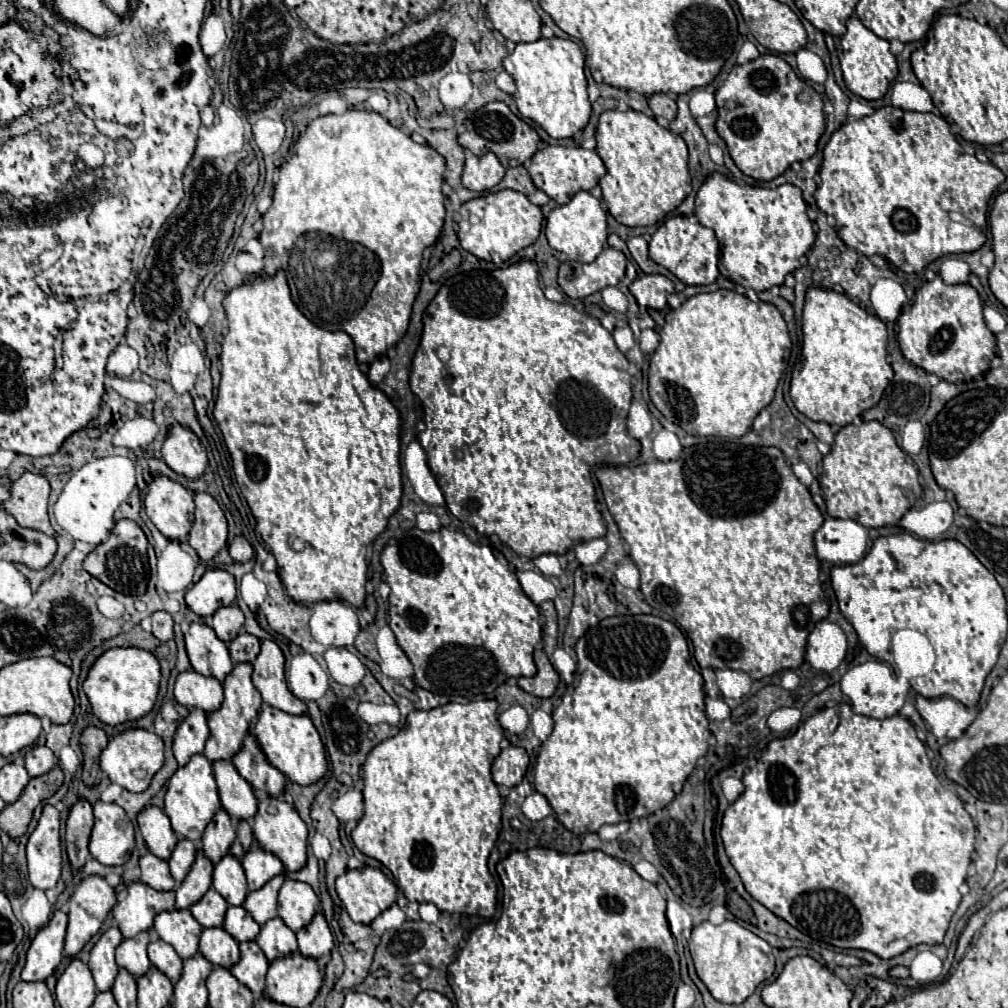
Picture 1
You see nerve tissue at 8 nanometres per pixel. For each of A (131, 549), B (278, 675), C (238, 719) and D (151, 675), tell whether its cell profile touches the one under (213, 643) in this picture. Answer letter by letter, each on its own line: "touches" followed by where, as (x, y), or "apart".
A: apart
B: apart
C: touches (227, 673)
D: apart

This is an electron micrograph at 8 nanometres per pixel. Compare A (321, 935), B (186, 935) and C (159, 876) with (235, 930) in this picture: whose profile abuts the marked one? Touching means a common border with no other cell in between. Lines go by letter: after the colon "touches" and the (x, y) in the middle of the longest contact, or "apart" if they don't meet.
A: apart
B: apart
C: apart

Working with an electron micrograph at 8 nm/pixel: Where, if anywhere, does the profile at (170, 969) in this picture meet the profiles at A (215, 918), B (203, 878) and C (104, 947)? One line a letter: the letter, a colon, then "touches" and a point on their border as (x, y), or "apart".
A: apart
B: apart
C: apart

